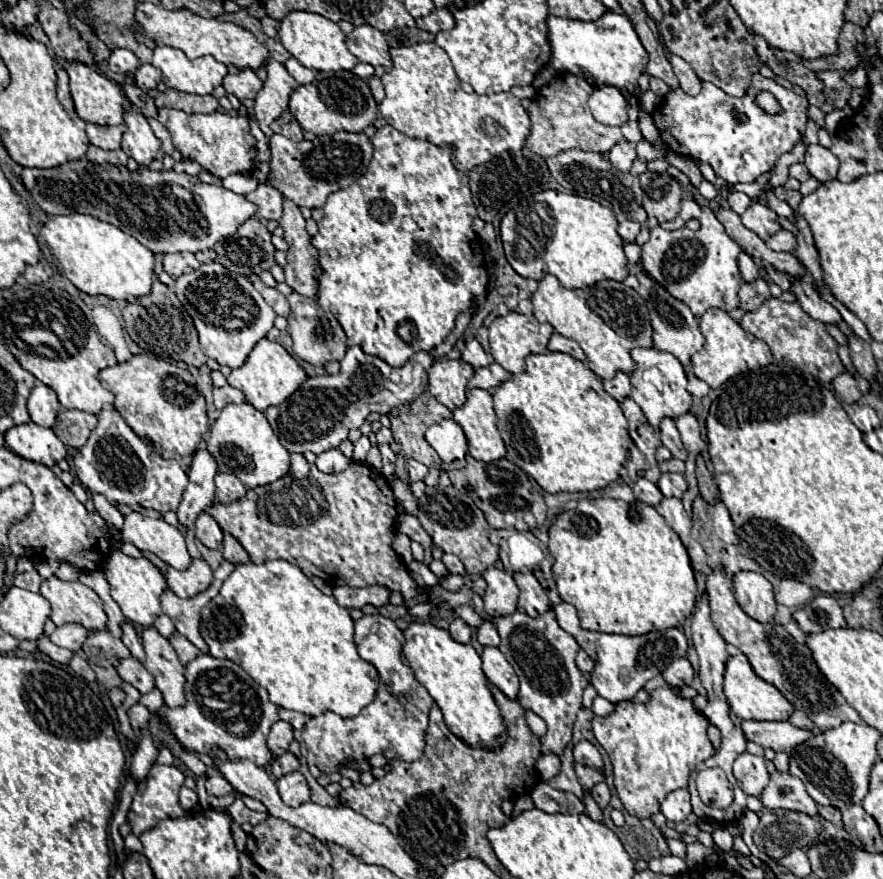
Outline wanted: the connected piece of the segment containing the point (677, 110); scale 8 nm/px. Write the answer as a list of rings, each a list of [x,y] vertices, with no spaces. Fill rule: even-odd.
[[[756,73],[742,97],[730,97],[712,83],[702,83],[702,91],[694,97],[676,89],[666,95],[664,103],[654,113],[654,123],[670,151],[706,161],[714,173],[728,183],[754,183],[762,173],[772,171],[778,157],[792,151],[802,139],[808,121],[806,107],[806,97]],[[758,91],[770,91],[778,99],[782,115],[766,115],[756,107],[754,97]]]

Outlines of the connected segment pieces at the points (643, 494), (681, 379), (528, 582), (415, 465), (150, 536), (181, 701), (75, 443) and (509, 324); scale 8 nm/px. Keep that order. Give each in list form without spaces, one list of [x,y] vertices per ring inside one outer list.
[[[640,477],[634,485],[632,485],[632,491],[634,491],[634,495],[636,495],[636,499],[640,499],[640,501],[644,501],[644,503],[648,503],[648,505],[658,505],[660,501],[662,501],[662,493],[660,493],[660,489],[654,485],[654,483],[650,483],[648,479],[644,479],[644,477]]]
[[[636,347],[632,351],[632,359],[636,361],[636,369],[632,373],[632,394],[630,397],[640,405],[646,419],[652,423],[652,427],[658,431],[658,423],[662,417],[676,419],[678,415],[684,415],[690,411],[692,395],[686,391],[686,373],[682,363],[664,351],[658,351],[656,347]]]
[[[514,573],[514,581],[520,589],[520,611],[526,611],[530,617],[538,617],[550,609],[548,597],[532,573]]]
[[[408,459],[408,473],[412,481],[422,481],[428,475],[428,467],[416,459]]]
[[[132,511],[124,517],[122,537],[126,543],[136,545],[140,551],[152,551],[178,571],[188,569],[192,563],[184,533],[178,527],[168,525],[162,517],[152,519]]]
[[[148,627],[142,633],[142,645],[146,651],[144,667],[154,675],[156,687],[164,695],[164,705],[168,707],[186,705],[184,665],[178,661],[178,655],[170,641],[158,635],[154,627]]]
[[[62,409],[58,413],[56,425],[52,429],[62,439],[62,443],[66,443],[68,447],[80,449],[82,445],[86,445],[90,433],[96,429],[96,425],[98,425],[98,419],[92,413]]]
[[[508,313],[506,317],[496,317],[492,325],[488,327],[490,331],[490,349],[492,357],[496,363],[500,363],[506,371],[510,373],[522,373],[524,371],[524,359],[532,353],[546,353],[546,345],[554,333],[554,327],[550,323],[538,323],[532,317],[526,317],[522,313]]]

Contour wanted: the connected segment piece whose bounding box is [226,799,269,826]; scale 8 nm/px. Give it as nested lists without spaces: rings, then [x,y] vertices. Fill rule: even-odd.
[[[236,799],[226,811],[236,823],[243,824],[248,822],[253,826],[259,824],[269,816],[268,813],[260,813],[248,809],[241,799]]]

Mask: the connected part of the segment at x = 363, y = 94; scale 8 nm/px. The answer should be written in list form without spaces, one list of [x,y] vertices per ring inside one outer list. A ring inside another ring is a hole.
[[[352,71],[318,73],[310,85],[300,85],[290,95],[290,111],[300,127],[314,135],[334,135],[336,131],[360,133],[376,121],[376,107],[378,103],[374,101],[368,83]]]

